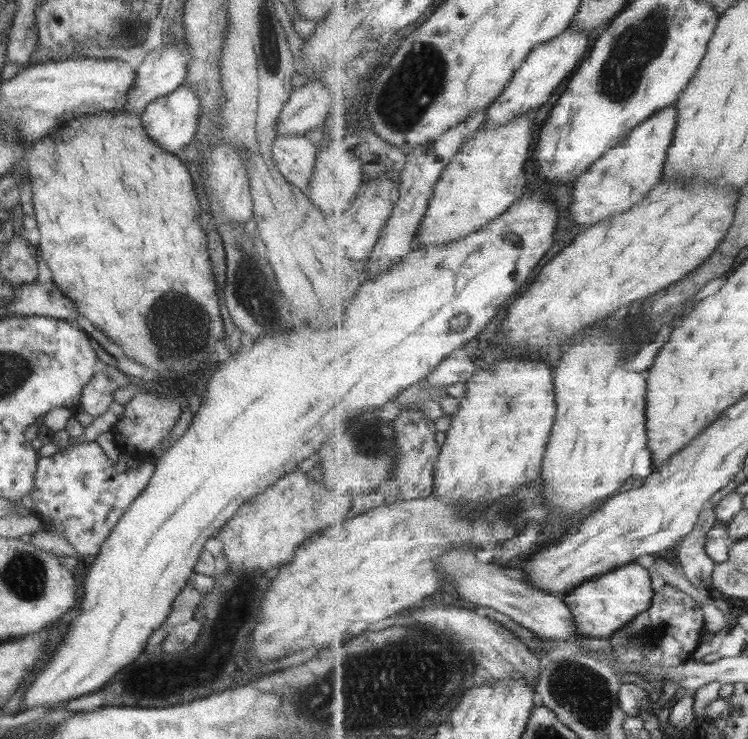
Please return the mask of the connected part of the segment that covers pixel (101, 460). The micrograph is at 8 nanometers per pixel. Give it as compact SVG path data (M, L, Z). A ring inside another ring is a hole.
M74 415L65 429L71 436L70 444L64 450L38 459L33 489L29 492L30 500L34 502L32 512L49 522L46 529L63 532L80 556L97 556L118 519L146 488L155 471L155 463L144 463L118 473L116 463L106 456L96 441L72 444L72 438L82 436L86 430Z

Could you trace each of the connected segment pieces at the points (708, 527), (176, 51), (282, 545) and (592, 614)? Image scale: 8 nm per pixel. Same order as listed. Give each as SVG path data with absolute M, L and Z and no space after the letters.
M709 505L702 513L697 530L680 543L681 571L698 589L711 590L714 586L717 562L708 554L709 534L719 522L717 507Z
M179 42L177 45L168 45L163 46L160 50L155 50L153 47L150 47L149 52L146 56L143 57L143 61L138 67L134 67L136 71L136 78L134 78L134 84L132 84L131 89L127 92L127 99L126 102L123 104L122 110L112 110L112 111L121 111L126 112L127 114L136 114L141 115L144 112L144 109L153 101L156 100L158 97L166 96L167 94L170 94L171 92L174 92L180 85L184 84L184 80L186 80L186 74L188 74L187 71L187 62L189 61L189 58L191 56L189 55L189 48L187 48L187 44L184 42Z
M298 469L286 473L264 492L247 500L217 532L224 557L230 563L228 569L254 572L290 562L296 548L306 539L330 525L344 524L351 517L353 504L354 498L344 491L328 490L316 472L313 477Z
M634 562L602 576L596 576L565 596L574 615L579 637L610 639L619 630L652 608L655 597L653 576L640 562Z

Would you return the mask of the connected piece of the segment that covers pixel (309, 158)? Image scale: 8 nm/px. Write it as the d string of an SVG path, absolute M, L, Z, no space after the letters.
M306 135L304 136L278 136L272 143L272 156L275 167L282 173L282 176L295 187L302 190L309 190L309 182L314 174L317 154L321 145L314 144Z

